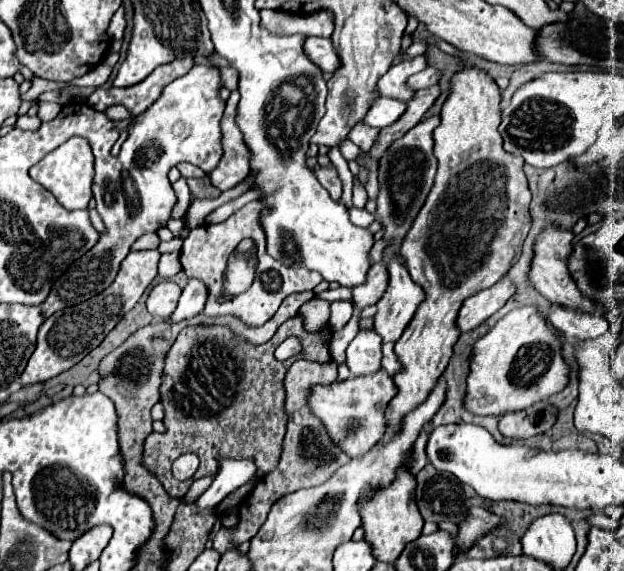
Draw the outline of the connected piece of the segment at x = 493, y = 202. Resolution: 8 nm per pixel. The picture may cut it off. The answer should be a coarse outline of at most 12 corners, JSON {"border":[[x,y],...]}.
{"border":[[450,80],[400,256],[426,298],[394,350],[384,446],[442,376],[462,302],[530,230],[500,88]]}

